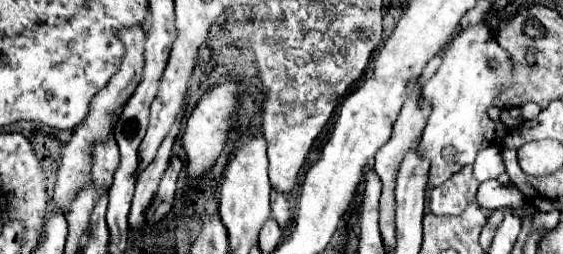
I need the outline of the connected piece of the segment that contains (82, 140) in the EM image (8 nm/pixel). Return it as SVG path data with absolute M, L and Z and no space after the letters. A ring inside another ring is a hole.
M129 27L129 29L121 29L119 37L123 39L127 53L123 57L121 69L111 77L111 81L107 83L107 87L103 87L103 91L99 91L89 107L89 113L85 117L85 121L81 123L81 127L77 127L73 131L71 141L63 147L63 161L57 173L57 183L55 183L55 191L53 191L53 203L55 209L63 215L69 213L69 205L71 199L75 199L75 195L91 181L91 147L95 147L99 141L107 141L109 131L111 131L111 123L113 123L113 115L121 109L121 105L127 105L127 101L131 99L131 93L137 89L139 81L143 81L143 43L145 43L145 33L141 27Z

